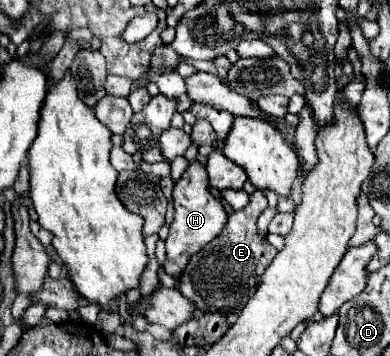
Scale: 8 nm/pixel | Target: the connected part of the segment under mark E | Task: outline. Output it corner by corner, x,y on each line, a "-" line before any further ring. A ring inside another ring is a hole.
254,191
244,209
228,215
222,233
204,245
190,257
186,269
180,275
180,293
204,311
204,313
238,313
248,299
256,293
264,269
272,263
276,249
264,241
256,231
256,219
268,207
268,199
262,191

